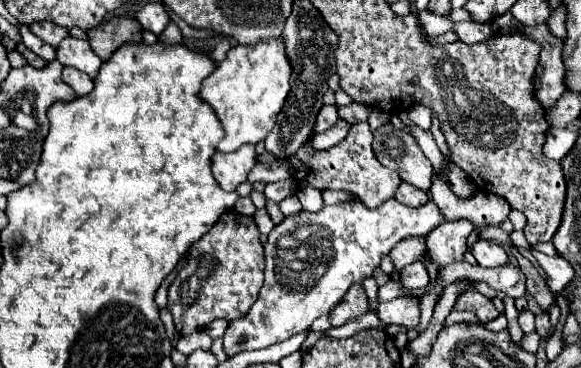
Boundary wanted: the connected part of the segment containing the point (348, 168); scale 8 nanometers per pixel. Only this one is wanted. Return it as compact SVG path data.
M355 123L351 127L351 131L347 133L347 137L325 149L319 151L311 145L311 141L307 141L307 145L303 145L303 149L297 149L297 153L293 153L291 157L271 157L271 153L263 151L257 161L261 163L275 163L275 161L285 161L289 163L291 171L293 171L293 179L301 185L311 185L319 191L325 189L341 189L341 191L349 191L355 193L359 201L363 201L363 205L367 205L367 209L377 209L383 201L391 199L395 189L401 185L401 179L395 171L383 167L373 149L371 149L371 141L373 141L373 133L369 129L369 123Z

